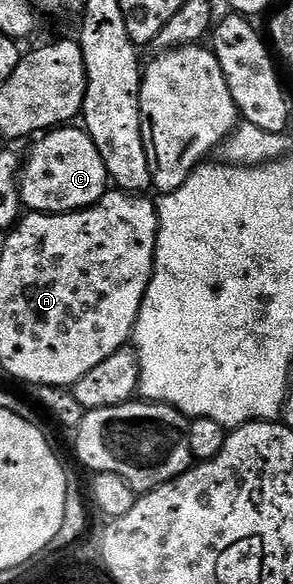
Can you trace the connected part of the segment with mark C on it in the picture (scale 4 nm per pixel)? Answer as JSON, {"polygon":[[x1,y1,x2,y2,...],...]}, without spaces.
{"polygon":[[61,125,41,134,23,160,18,176,21,204,29,212,61,215,93,207,110,190,108,170,98,153,98,145,80,125]]}

